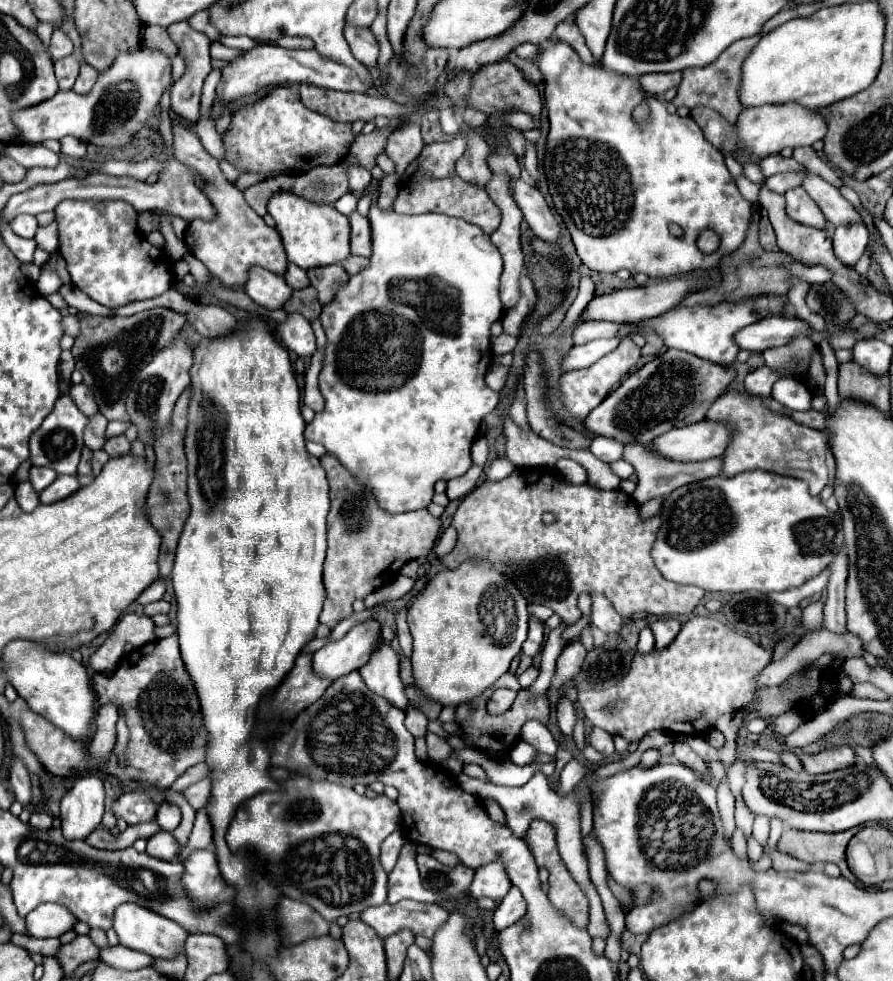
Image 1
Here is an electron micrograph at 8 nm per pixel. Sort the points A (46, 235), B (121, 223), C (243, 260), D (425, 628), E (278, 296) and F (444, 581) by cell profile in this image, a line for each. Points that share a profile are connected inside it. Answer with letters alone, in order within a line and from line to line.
A
B
C
D F
E

